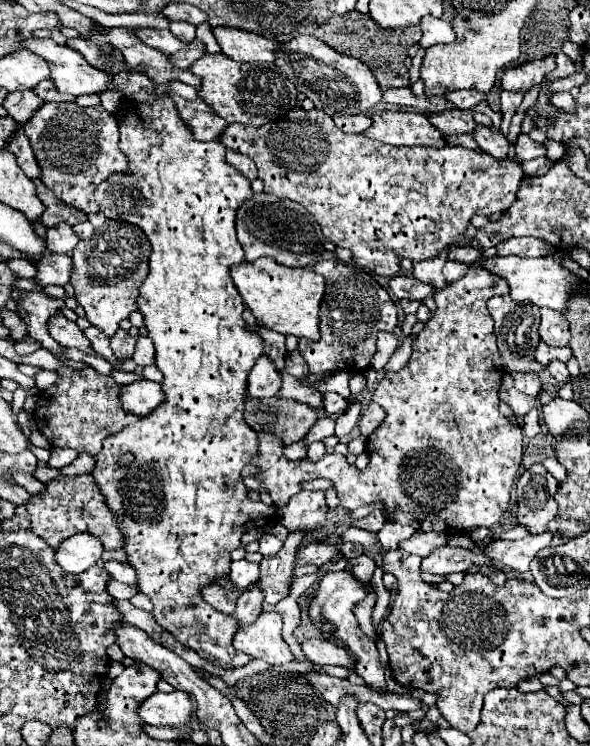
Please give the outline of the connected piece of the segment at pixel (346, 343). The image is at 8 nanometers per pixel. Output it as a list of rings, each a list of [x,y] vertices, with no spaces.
[[[324,260],[314,266],[314,272],[326,278],[326,292],[320,304],[320,340],[312,342],[302,338],[298,342],[298,352],[308,362],[310,374],[334,374],[340,370],[360,374],[370,368],[378,334],[396,332],[396,306],[390,300],[388,292],[374,280],[374,276],[360,268],[334,260]]]

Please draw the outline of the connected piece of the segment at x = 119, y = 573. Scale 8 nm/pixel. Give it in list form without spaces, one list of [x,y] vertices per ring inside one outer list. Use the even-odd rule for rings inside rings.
[[[106,562],[104,564],[106,572],[118,580],[118,582],[124,582],[128,586],[138,586],[138,578],[136,578],[136,572],[134,568],[130,568],[128,564],[120,564],[120,562]]]

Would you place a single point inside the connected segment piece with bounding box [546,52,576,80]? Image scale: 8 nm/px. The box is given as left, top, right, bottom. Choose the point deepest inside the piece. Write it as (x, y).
(564, 66)

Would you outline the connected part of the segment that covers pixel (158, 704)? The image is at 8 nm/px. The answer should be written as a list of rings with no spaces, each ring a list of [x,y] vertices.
[[[156,692],[140,706],[140,718],[154,726],[190,726],[194,704],[188,692]]]

